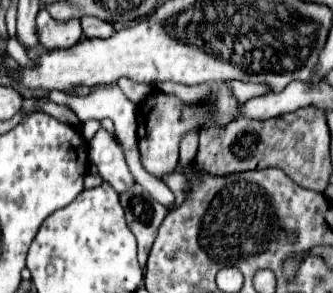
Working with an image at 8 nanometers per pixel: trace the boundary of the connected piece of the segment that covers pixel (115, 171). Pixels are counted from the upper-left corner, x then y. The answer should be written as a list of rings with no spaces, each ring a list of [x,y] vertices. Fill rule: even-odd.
[[[100,127],[100,131],[88,143],[88,157],[98,165],[102,179],[108,181],[116,193],[126,193],[130,187],[134,187],[136,181],[124,161],[122,149],[106,129]]]

